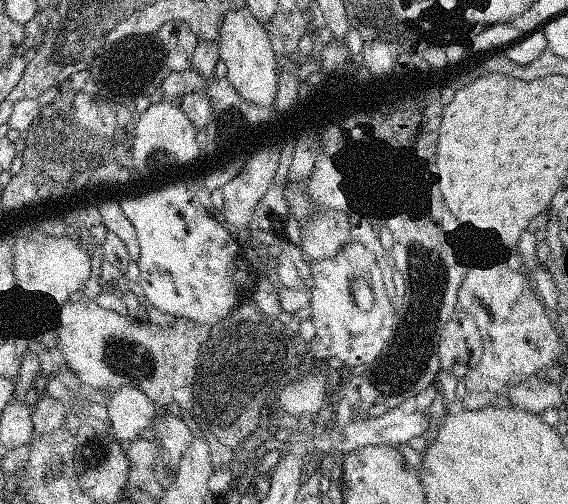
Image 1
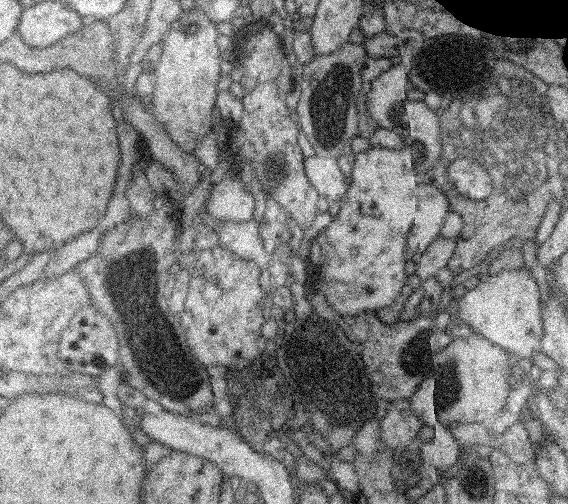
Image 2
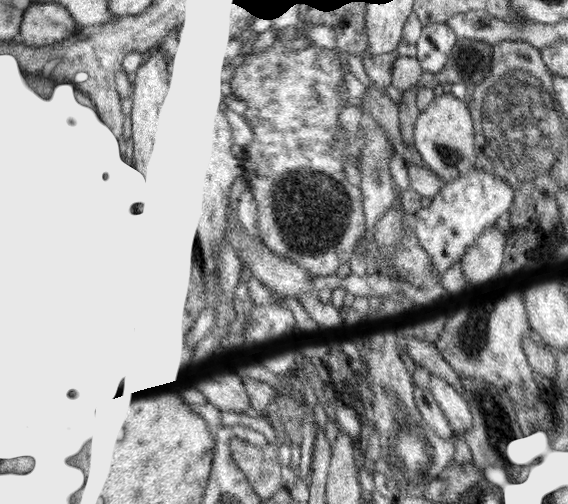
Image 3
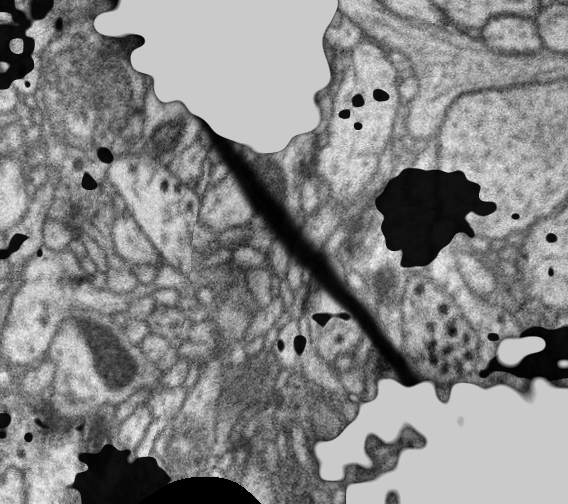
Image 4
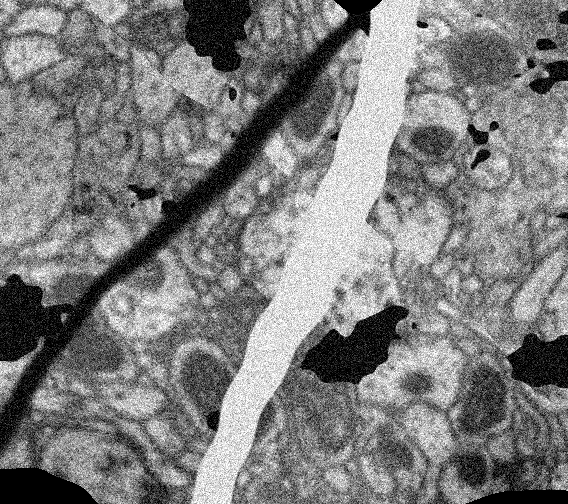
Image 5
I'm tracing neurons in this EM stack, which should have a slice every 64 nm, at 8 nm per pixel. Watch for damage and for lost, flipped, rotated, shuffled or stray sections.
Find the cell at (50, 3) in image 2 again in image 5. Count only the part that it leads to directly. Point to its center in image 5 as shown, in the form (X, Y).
(22, 57)

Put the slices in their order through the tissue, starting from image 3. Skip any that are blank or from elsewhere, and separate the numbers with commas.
3, 4, 2, 1, 5

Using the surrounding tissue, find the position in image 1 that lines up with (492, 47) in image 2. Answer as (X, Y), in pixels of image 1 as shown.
(92, 55)

